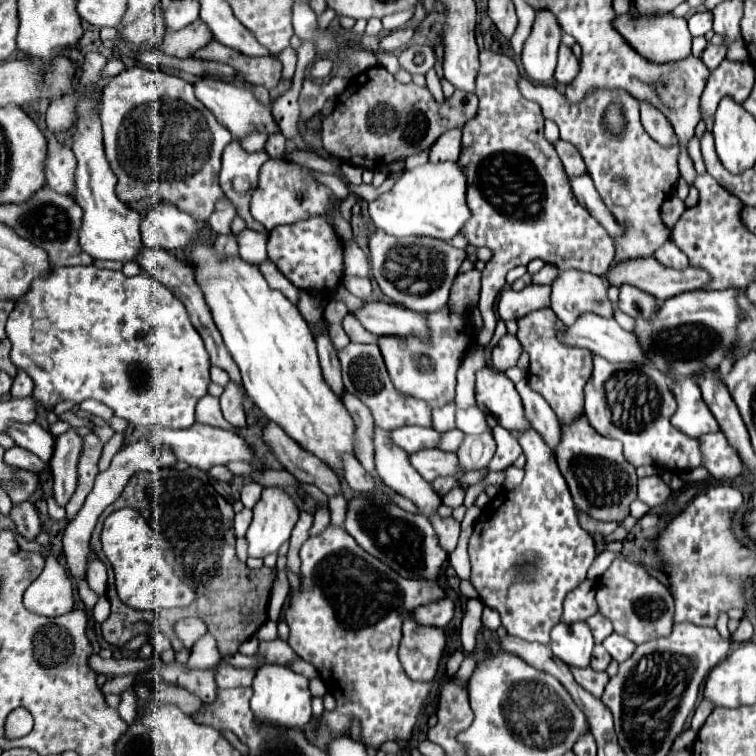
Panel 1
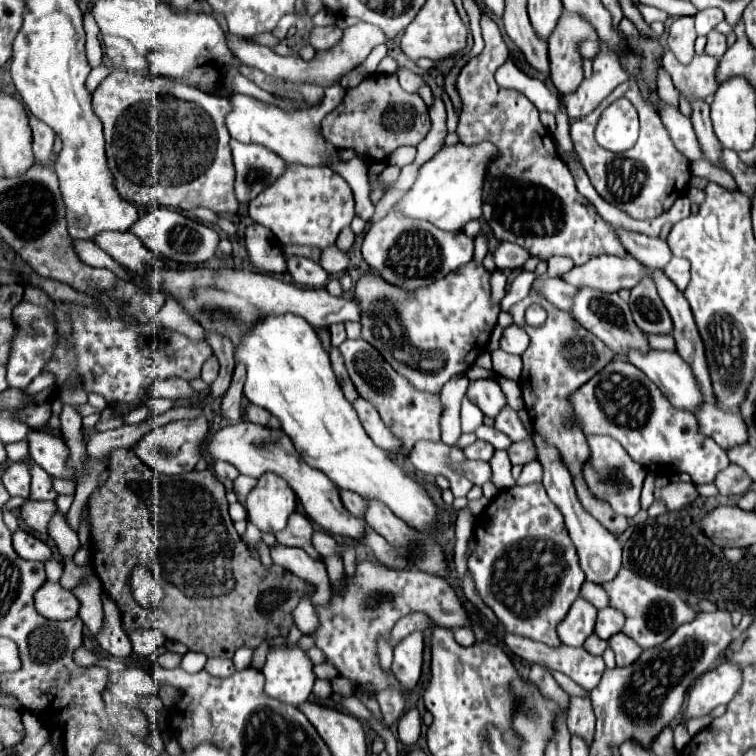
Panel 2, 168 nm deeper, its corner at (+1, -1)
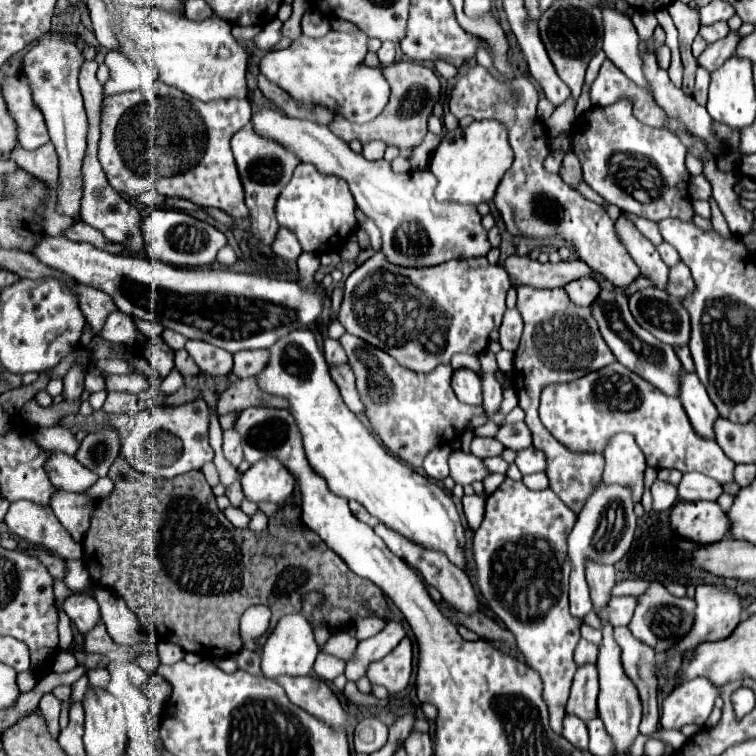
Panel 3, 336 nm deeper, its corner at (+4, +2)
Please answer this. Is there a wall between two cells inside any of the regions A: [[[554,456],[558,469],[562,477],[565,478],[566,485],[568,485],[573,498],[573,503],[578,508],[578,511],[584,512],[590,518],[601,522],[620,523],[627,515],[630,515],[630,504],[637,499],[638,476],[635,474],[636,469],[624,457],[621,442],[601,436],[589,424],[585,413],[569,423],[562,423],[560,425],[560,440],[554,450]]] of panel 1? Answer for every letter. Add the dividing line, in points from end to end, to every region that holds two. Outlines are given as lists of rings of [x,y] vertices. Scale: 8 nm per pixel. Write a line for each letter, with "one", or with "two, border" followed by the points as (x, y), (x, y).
A: one

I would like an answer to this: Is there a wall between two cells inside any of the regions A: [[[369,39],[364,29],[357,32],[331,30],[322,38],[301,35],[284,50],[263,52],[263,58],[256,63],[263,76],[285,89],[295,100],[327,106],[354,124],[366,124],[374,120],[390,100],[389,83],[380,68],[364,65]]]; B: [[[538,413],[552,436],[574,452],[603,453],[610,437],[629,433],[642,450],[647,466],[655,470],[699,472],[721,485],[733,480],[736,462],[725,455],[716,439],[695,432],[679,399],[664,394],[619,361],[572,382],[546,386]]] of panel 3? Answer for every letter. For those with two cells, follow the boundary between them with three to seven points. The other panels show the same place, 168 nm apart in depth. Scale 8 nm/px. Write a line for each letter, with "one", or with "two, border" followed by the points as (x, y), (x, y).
A: one
B: one

